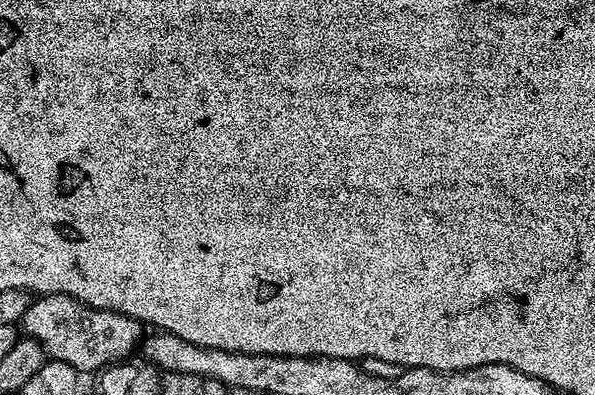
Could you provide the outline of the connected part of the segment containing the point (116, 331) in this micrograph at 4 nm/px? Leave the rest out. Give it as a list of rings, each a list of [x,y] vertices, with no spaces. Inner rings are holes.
[[[41,295],[33,298],[32,304],[20,319],[19,326],[22,331],[24,327],[23,334],[27,338],[38,341],[38,345],[42,345],[48,359],[66,361],[66,365],[81,373],[87,371],[96,373],[113,363],[127,360],[131,356],[128,354],[131,351],[135,352],[142,342],[142,324],[139,319],[117,311],[99,311],[96,307],[87,307],[85,303],[69,295]]]

